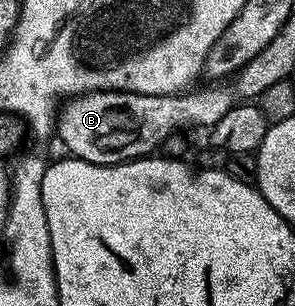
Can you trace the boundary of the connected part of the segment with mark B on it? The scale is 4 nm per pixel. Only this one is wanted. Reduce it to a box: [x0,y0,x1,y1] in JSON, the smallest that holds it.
[56,86,236,166]

